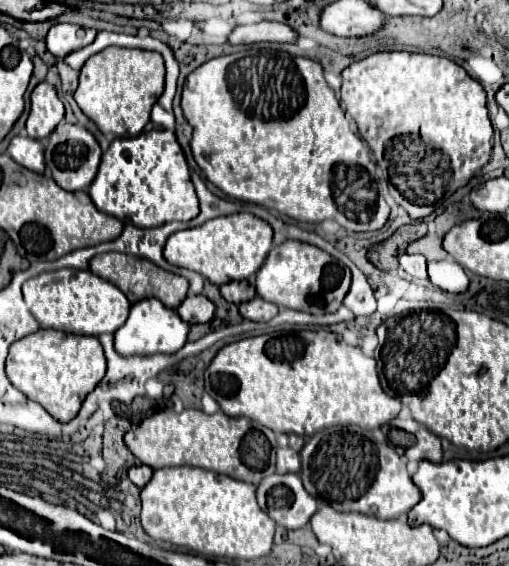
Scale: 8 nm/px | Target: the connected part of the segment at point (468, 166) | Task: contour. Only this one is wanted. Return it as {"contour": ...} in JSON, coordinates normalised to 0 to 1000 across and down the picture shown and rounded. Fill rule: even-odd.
{"contour":[[[754,90],[680,118],[672,125],[672,143],[672,186],[695,207],[731,270],[762,284],[762,320],[786,341],[778,359],[790,362],[806,383],[825,387],[857,373],[959,288],[967,221],[955,193],[955,161],[892,108],[829,94]]]}

